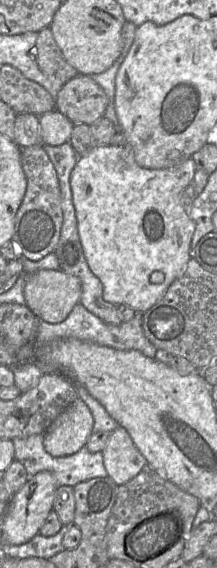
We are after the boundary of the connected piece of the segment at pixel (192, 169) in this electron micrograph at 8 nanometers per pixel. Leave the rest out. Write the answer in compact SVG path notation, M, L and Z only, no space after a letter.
M129 145L98 146L78 155L71 172L70 187L78 234L88 266L103 285L105 301L115 306L127 305L136 313L145 313L183 275L191 258L195 223L181 202L181 192L192 184L197 170L195 162L188 158L171 168L142 168L136 163Z

